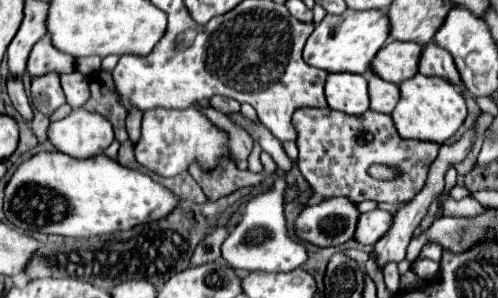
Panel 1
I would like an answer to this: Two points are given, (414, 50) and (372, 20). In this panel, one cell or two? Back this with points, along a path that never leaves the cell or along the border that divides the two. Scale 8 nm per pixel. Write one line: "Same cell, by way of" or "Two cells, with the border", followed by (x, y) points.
Two cells, with the border (371, 72), (372, 64), (374, 63), (374, 58), (390, 40)

